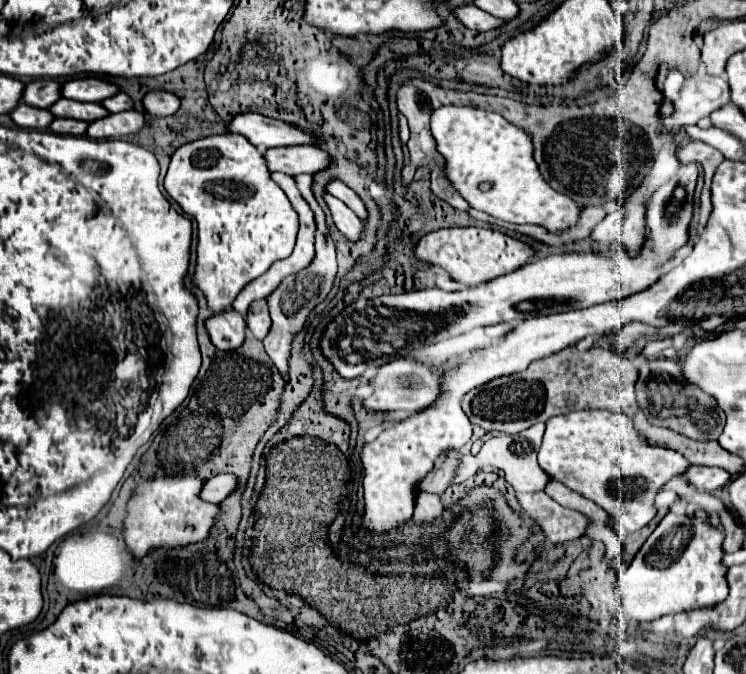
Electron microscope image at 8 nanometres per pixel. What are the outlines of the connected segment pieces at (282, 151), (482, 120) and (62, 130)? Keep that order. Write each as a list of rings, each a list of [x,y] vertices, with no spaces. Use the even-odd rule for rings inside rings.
[[[292,145],[292,147],[274,147],[264,153],[270,171],[282,171],[286,175],[308,173],[314,175],[330,167],[332,157],[328,151],[312,145]]]
[[[446,105],[432,113],[432,135],[438,151],[446,159],[446,175],[458,193],[480,211],[510,223],[536,223],[552,233],[562,233],[578,221],[580,205],[554,191],[538,171],[532,159],[532,139],[520,127],[502,119],[502,115]],[[490,181],[490,193],[478,193],[478,183]]]
[[[54,119],[50,125],[50,131],[60,133],[60,135],[86,135],[88,121],[78,121],[78,119]]]

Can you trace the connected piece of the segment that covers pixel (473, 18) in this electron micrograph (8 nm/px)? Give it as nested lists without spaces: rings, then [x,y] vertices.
[[[468,5],[468,7],[456,7],[454,9],[454,15],[468,27],[468,29],[474,29],[474,31],[492,31],[492,29],[498,29],[504,25],[502,19],[474,7],[474,5]]]

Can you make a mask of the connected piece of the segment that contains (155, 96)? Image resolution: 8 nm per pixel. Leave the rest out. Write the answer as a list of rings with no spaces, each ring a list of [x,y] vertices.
[[[150,91],[144,97],[144,107],[152,117],[168,117],[178,111],[180,97],[168,91]]]

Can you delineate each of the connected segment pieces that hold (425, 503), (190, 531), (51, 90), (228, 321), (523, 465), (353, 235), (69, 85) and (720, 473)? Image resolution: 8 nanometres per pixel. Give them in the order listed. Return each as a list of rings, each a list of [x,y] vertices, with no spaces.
[[[420,493],[416,497],[416,507],[414,507],[414,525],[432,525],[440,519],[442,515],[442,503],[438,495],[432,493]]]
[[[168,475],[138,479],[132,497],[126,503],[124,517],[124,545],[134,561],[144,559],[150,551],[166,547],[178,549],[190,543],[200,543],[210,537],[210,529],[218,523],[220,505],[200,499],[200,489],[206,479],[194,475]]]
[[[36,79],[26,85],[22,99],[32,107],[46,109],[60,99],[60,87],[62,83],[56,79]]]
[[[224,311],[222,315],[214,315],[206,321],[208,335],[216,349],[234,351],[244,343],[246,337],[246,321],[238,311]]]
[[[536,423],[530,429],[526,429],[522,433],[516,433],[516,435],[504,433],[504,435],[492,437],[482,447],[482,461],[502,469],[506,473],[506,481],[510,485],[516,485],[516,489],[518,489],[518,485],[524,485],[524,493],[542,491],[546,487],[546,483],[550,481],[548,473],[536,461],[536,455],[538,455],[540,443],[542,443],[542,435],[544,435],[544,423]]]
[[[324,195],[326,197],[326,203],[332,211],[332,217],[334,217],[334,223],[336,227],[340,229],[340,233],[350,239],[350,241],[360,241],[360,237],[364,235],[364,225],[362,221],[356,217],[356,213],[352,209],[348,209],[340,199],[332,197],[332,195]]]
[[[76,77],[64,83],[62,97],[76,99],[76,101],[104,101],[118,93],[120,87],[116,83],[110,83],[102,77]]]
[[[692,465],[684,477],[690,485],[694,485],[698,491],[716,491],[722,489],[730,481],[730,473],[720,467],[698,467]]]

